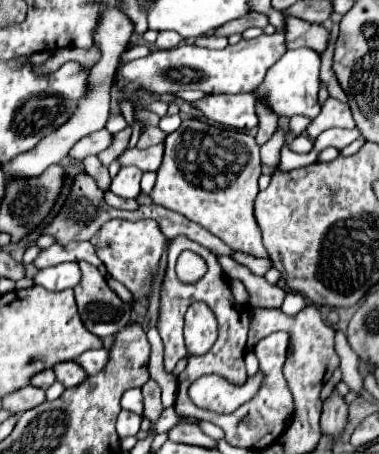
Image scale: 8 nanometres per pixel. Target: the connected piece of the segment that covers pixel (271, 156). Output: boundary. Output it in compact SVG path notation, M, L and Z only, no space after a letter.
M282 131L274 133L274 139L270 139L270 143L266 143L266 147L260 149L260 157L266 163L278 163L280 159L280 149L286 143L286 135Z

